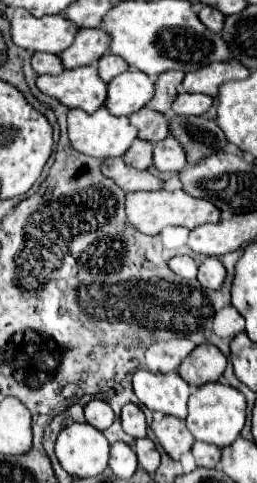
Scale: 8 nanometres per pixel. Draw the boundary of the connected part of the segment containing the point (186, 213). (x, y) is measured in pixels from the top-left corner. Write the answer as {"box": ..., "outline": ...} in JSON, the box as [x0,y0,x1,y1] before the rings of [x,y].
{"box":[125,189,221,235],"outline":[[[159,189],[159,191],[149,191],[149,193],[127,193],[125,195],[125,211],[127,211],[127,219],[129,219],[131,227],[135,227],[143,235],[157,235],[169,225],[181,225],[187,229],[195,229],[199,225],[219,221],[219,215],[221,215],[221,211],[213,203],[209,203],[205,199],[193,199],[191,195],[187,195],[181,189],[177,189],[177,191]]]}

